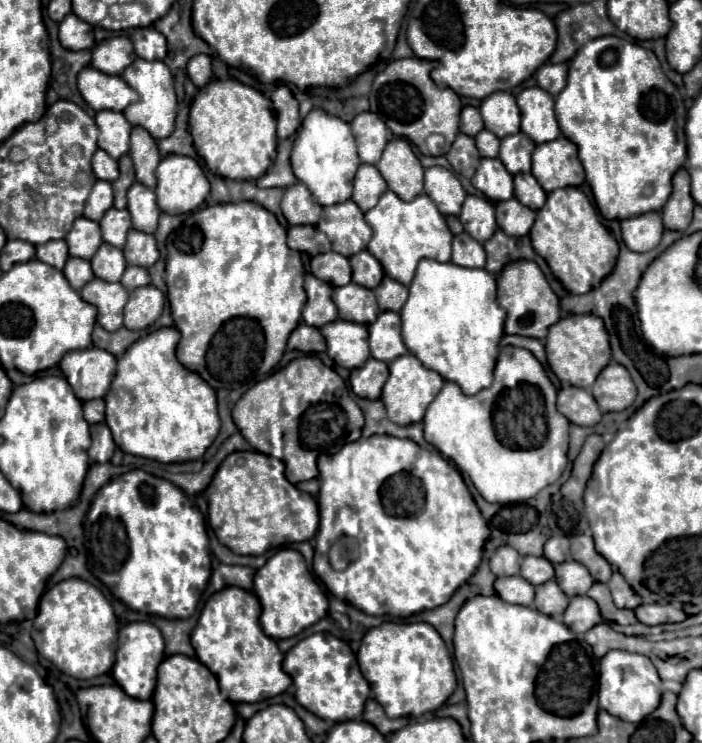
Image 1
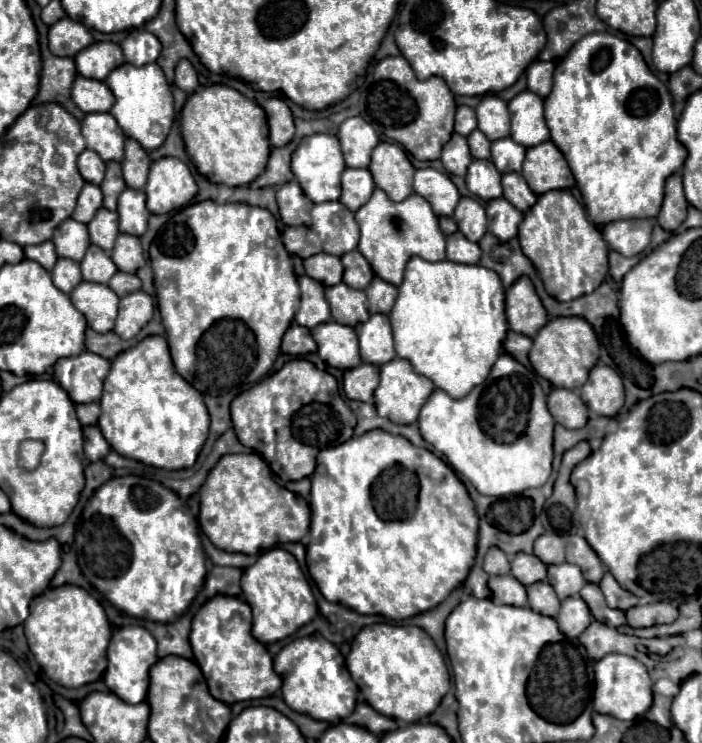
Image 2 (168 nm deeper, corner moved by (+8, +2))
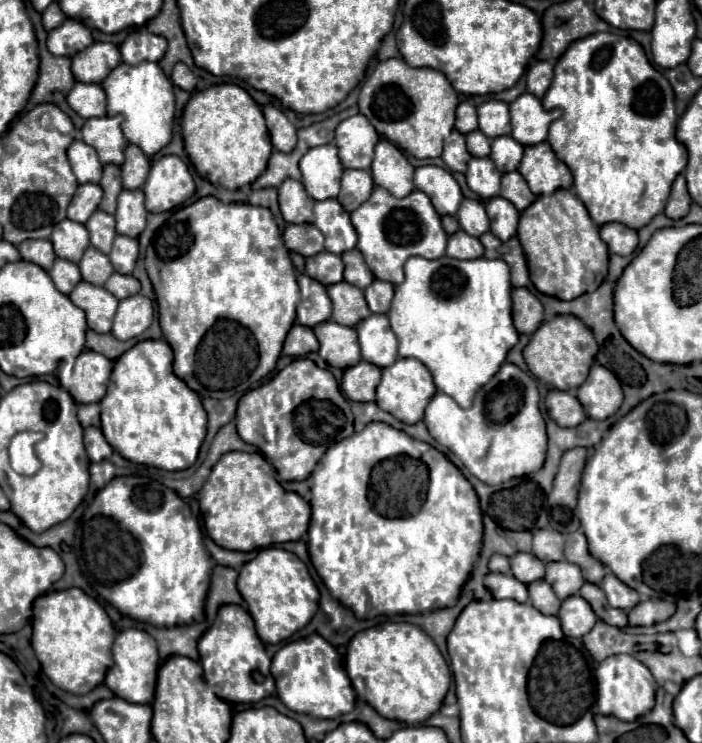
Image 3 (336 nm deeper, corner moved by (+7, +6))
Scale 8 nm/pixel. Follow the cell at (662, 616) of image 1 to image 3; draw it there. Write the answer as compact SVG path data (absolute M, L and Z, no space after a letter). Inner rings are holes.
M645 600L629 610L629 626L653 626L669 620L671 614L675 614L675 604L667 600Z

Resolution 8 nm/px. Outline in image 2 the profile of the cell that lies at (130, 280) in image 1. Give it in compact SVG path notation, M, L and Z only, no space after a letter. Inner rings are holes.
M116 272L114 278L110 278L108 286L110 286L118 296L122 296L122 294L130 294L130 292L134 292L134 290L140 290L140 288L142 288L142 282L140 282L140 278L138 278L136 274Z

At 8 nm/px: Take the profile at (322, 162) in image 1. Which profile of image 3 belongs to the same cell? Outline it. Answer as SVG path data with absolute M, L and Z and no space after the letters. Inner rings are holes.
M335 144L311 148L299 162L303 172L303 186L315 200L337 198L343 164L339 162Z

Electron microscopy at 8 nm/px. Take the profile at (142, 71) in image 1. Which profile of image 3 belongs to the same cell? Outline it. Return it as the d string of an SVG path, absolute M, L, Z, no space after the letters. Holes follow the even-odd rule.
M121 62L111 74L103 80L103 90L107 94L107 114L125 116L123 134L125 138L139 146L143 154L153 156L163 146L171 142L173 118L175 118L175 94L173 84L165 72L155 62L141 62L137 66Z

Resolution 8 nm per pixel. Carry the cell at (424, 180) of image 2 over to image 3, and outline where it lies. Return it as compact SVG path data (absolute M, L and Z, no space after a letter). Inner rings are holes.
M421 166L415 170L413 182L417 190L423 190L431 198L431 204L435 206L439 216L457 214L463 194L451 172L439 166Z

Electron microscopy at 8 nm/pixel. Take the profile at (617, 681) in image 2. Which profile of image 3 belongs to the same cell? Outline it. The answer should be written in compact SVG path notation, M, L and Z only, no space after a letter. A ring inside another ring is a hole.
M617 654L603 660L595 669L597 682L597 698L591 708L594 715L615 716L625 722L633 722L655 706L655 690L657 684L653 674L639 660L631 658L631 654Z

